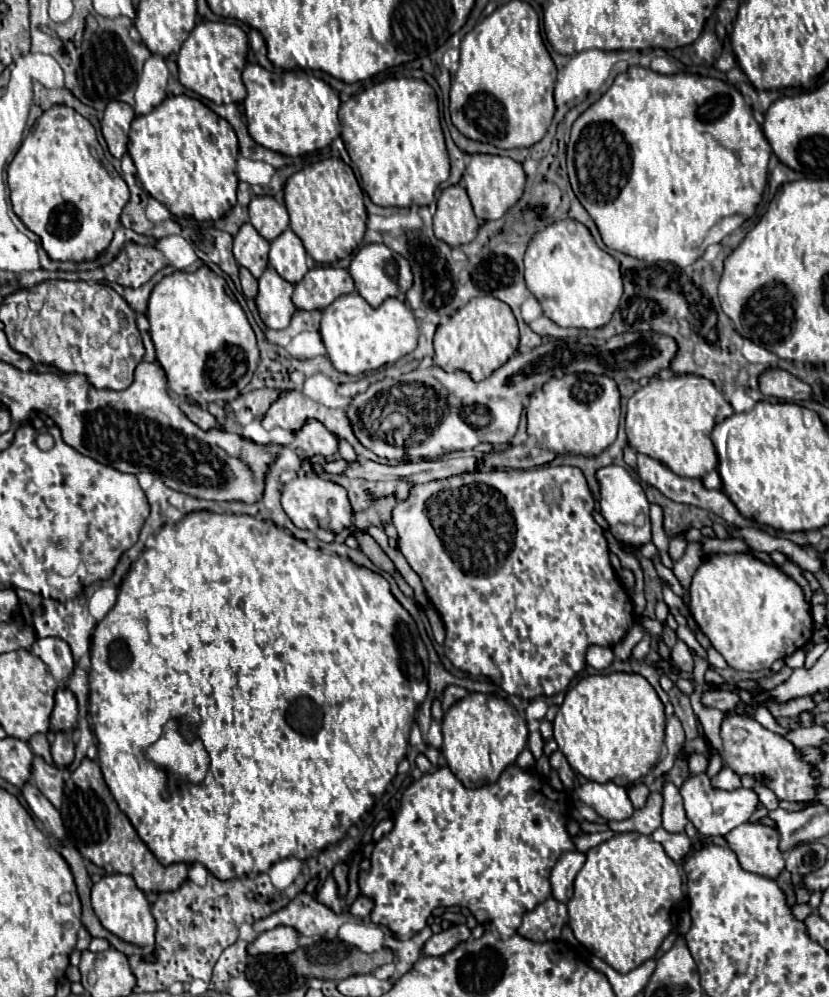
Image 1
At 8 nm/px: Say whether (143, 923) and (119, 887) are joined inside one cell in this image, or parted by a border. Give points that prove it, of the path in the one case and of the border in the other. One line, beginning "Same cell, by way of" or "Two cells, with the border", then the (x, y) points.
Same cell, by way of (146, 916)

